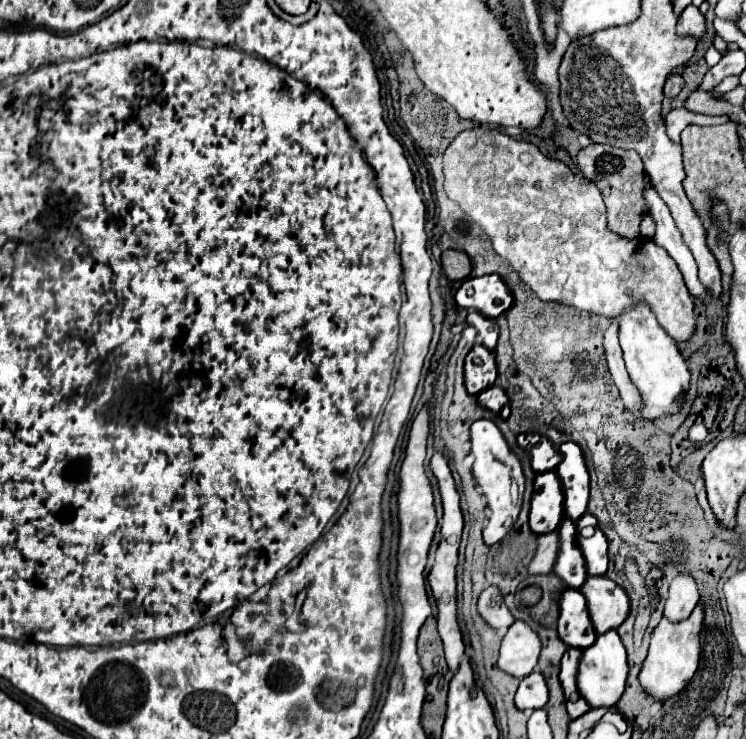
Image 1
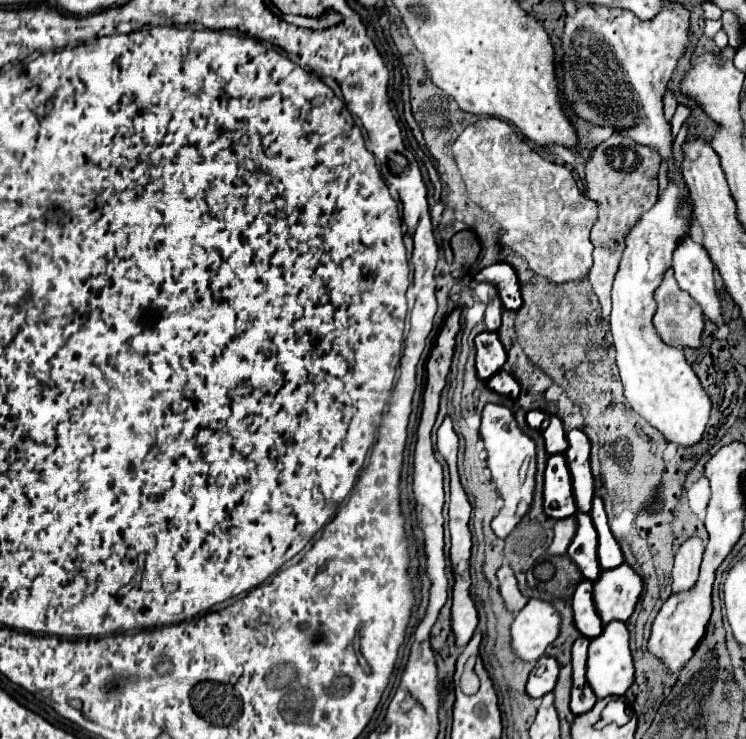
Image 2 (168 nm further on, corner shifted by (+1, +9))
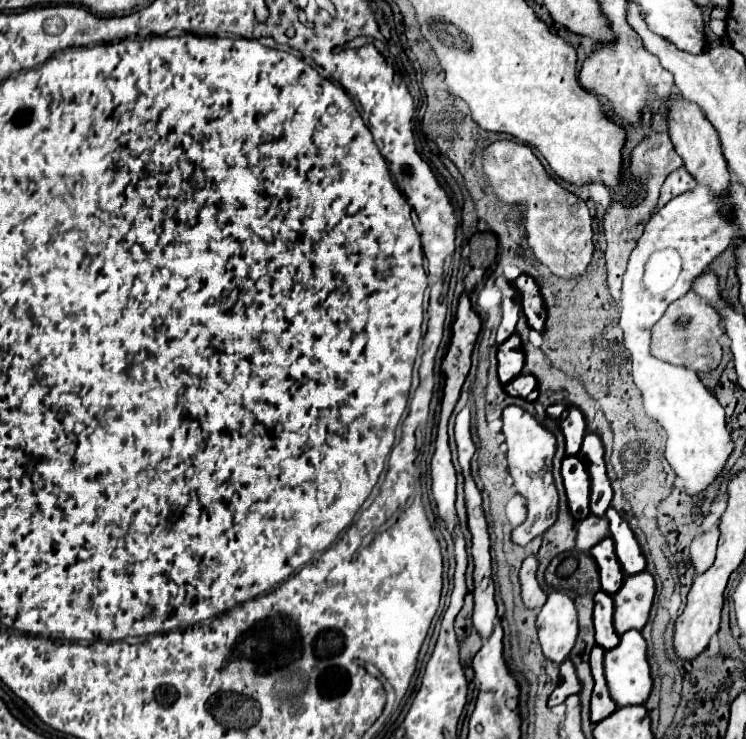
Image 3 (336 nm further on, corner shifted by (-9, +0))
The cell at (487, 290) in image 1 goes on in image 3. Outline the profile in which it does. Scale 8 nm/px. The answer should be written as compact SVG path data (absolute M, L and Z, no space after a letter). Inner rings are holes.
M520 275L518 279L512 281L512 285L520 291L522 295L522 311L528 319L528 325L536 331L544 329L544 319L546 319L546 311L540 299L540 291L536 287L536 281L532 277Z

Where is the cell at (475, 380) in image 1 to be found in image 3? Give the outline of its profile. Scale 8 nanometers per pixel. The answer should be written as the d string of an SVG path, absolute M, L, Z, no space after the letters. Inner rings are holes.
M512 335L504 343L498 345L498 377L500 383L508 383L516 379L522 371L524 365L524 351L522 351L522 341L518 335Z

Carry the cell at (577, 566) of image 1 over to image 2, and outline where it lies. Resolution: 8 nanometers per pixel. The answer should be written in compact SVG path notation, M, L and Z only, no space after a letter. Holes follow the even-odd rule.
M576 512L578 518L578 532L572 540L572 544L568 546L568 556L576 562L576 566L582 570L584 578L588 580L596 580L602 572L602 568L598 566L598 534L594 530L594 524L590 522L588 514Z

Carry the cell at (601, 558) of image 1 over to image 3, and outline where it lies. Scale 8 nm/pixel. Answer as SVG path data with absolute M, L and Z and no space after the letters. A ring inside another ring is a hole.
M612 507L606 511L606 517L610 521L610 533L612 533L612 539L614 539L616 557L620 561L620 565L622 565L624 575L634 575L634 573L644 571L646 559L644 559L644 555L640 551L640 545L638 545L634 533L630 531L628 523Z

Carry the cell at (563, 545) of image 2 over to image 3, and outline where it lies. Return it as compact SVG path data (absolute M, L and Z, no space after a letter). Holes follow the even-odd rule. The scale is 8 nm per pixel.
M588 515L580 527L578 527L578 535L576 535L576 549L578 551L590 551L596 543L600 543L600 539L608 537L608 519L606 517L596 517L596 515Z

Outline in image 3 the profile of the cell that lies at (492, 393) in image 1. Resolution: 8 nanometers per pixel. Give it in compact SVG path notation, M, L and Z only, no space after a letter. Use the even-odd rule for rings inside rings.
M518 375L510 383L504 385L504 391L512 397L522 397L526 401L534 401L538 397L538 385L536 379L530 375Z

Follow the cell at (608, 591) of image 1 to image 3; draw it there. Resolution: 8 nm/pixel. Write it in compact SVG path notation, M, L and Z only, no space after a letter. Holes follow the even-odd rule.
M640 571L626 577L622 587L612 595L614 599L614 629L618 635L630 629L642 629L648 621L652 599L654 599L654 579L648 571Z

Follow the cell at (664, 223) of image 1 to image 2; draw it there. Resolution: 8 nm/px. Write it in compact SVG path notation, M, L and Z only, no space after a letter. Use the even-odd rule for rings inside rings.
M690 238L686 242L680 242L680 246L674 250L672 270L678 286L700 304L704 318L716 326L722 326L724 314L712 278L714 264L702 244L692 242Z

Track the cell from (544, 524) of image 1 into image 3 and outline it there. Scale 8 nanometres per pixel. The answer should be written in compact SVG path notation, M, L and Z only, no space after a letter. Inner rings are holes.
M564 457L562 461L562 479L566 487L568 507L576 521L584 519L588 511L588 497L590 497L590 479L584 463L578 457Z

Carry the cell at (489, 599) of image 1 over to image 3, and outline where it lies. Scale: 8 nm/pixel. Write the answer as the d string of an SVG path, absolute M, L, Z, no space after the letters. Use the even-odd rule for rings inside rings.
M530 555L524 559L518 579L520 579L520 595L522 595L522 603L528 609L540 609L546 603L546 593L540 589L538 581L536 581L536 557Z

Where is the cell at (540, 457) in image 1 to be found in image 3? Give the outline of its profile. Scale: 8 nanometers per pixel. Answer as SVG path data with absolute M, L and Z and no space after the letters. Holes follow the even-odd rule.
M570 407L566 419L560 423L564 439L566 439L566 455L576 455L580 451L580 443L584 439L584 415L580 409Z

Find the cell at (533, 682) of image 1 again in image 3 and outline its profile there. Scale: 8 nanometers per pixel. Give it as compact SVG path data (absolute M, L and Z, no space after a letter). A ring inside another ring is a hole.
M566 659L562 665L560 665L560 683L558 687L552 691L550 699L548 699L548 707L554 707L554 705L560 705L568 695L572 693L578 693L580 691L580 683L576 679L576 671L574 671L574 665L570 659Z

